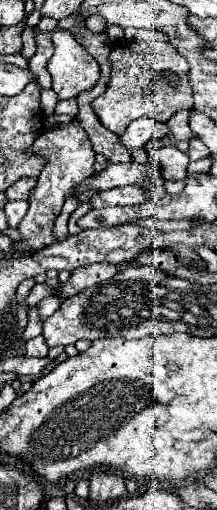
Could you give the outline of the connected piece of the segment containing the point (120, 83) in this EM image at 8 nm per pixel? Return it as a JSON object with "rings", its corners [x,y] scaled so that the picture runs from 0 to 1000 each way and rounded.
{"rings":[[[535,80],[498,108],[516,151],[488,178],[424,198],[424,214],[461,241],[516,261],[562,261],[599,237],[636,229],[710,229],[765,241],[811,218],[885,214],[885,178],[866,163],[866,124],[765,80]]]}

